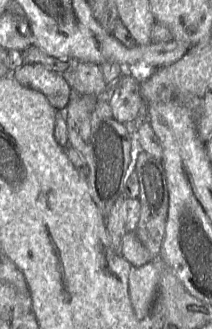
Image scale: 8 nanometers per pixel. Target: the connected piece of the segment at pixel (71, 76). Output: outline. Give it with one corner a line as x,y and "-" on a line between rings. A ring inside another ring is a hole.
72,62
63,77
75,94
99,97
107,88
102,69
98,64

